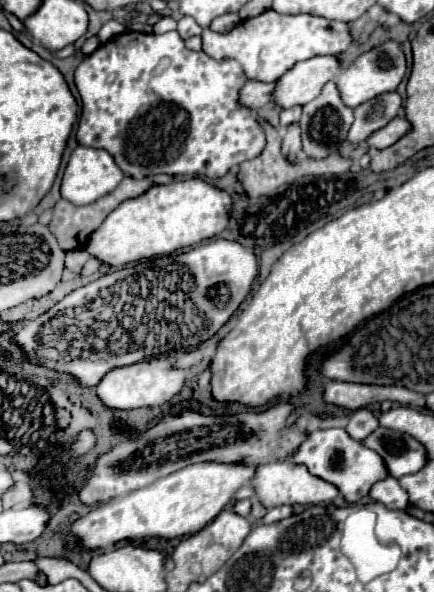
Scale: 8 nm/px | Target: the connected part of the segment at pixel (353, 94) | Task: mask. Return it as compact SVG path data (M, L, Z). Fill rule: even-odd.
M387 41L367 53L363 53L361 57L357 57L349 67L345 67L339 77L337 77L337 89L341 93L341 99L347 107L355 109L357 105L381 95L381 93L387 93L387 91L395 91L397 85L401 83L403 75L405 75L405 55L399 47L399 43L395 41Z

